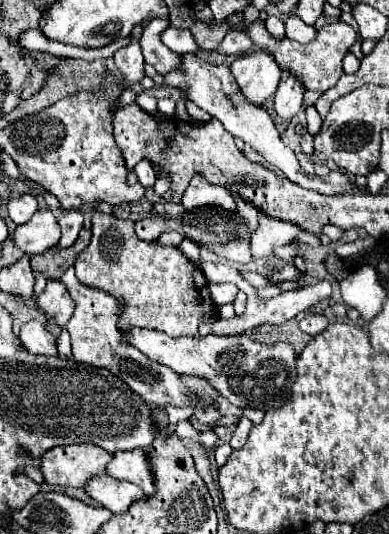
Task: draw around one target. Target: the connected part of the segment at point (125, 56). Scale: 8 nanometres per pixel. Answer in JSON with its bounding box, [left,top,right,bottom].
[113,27,145,84]

